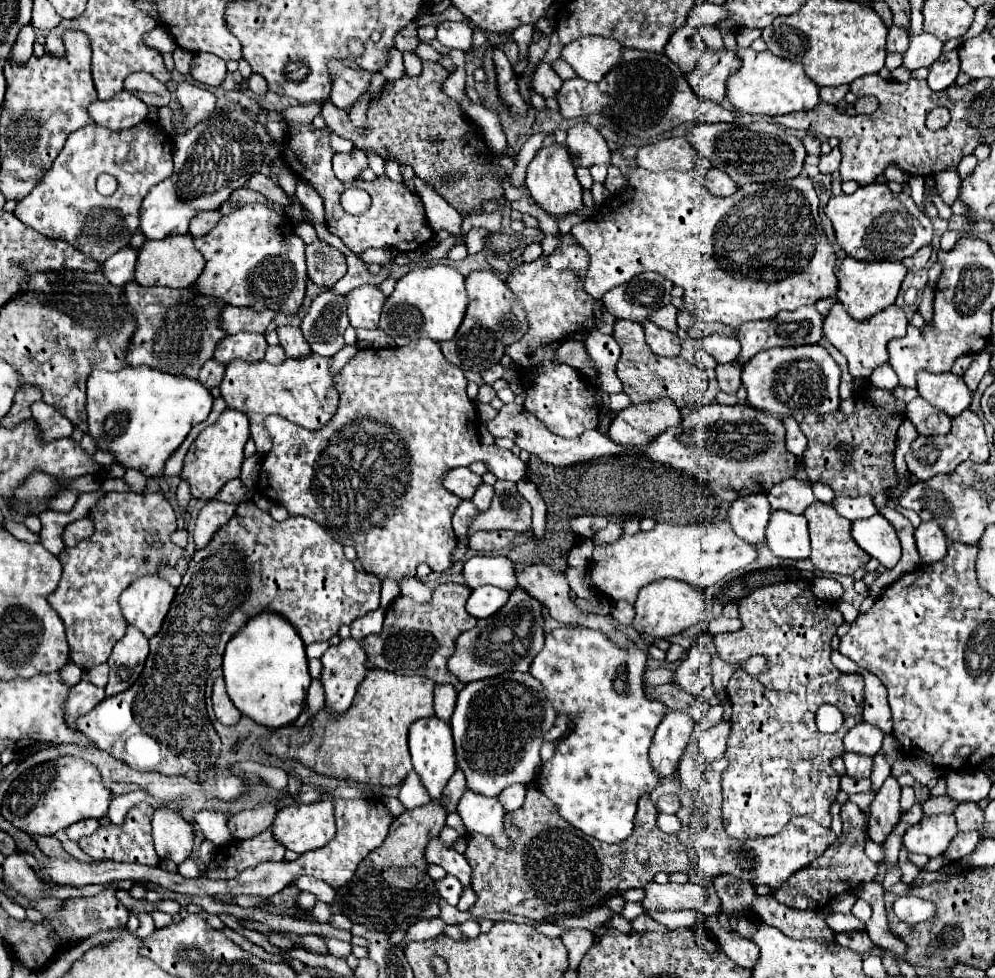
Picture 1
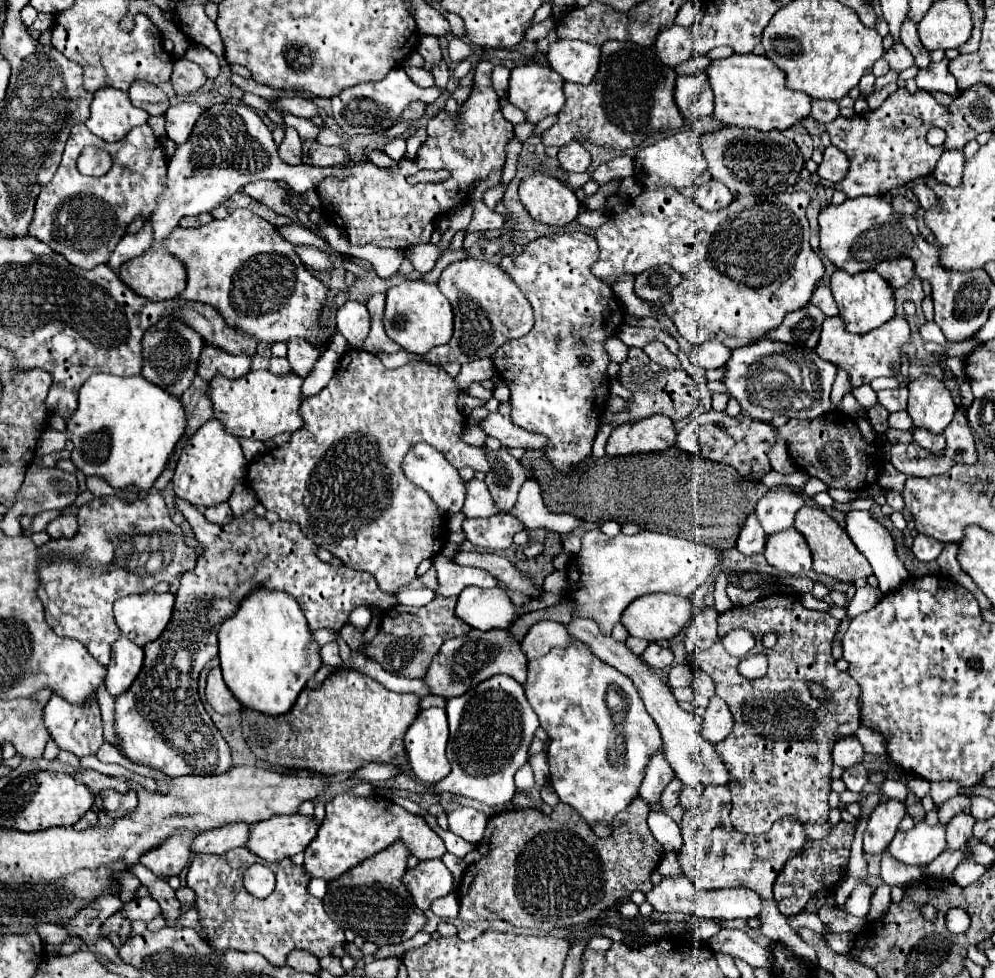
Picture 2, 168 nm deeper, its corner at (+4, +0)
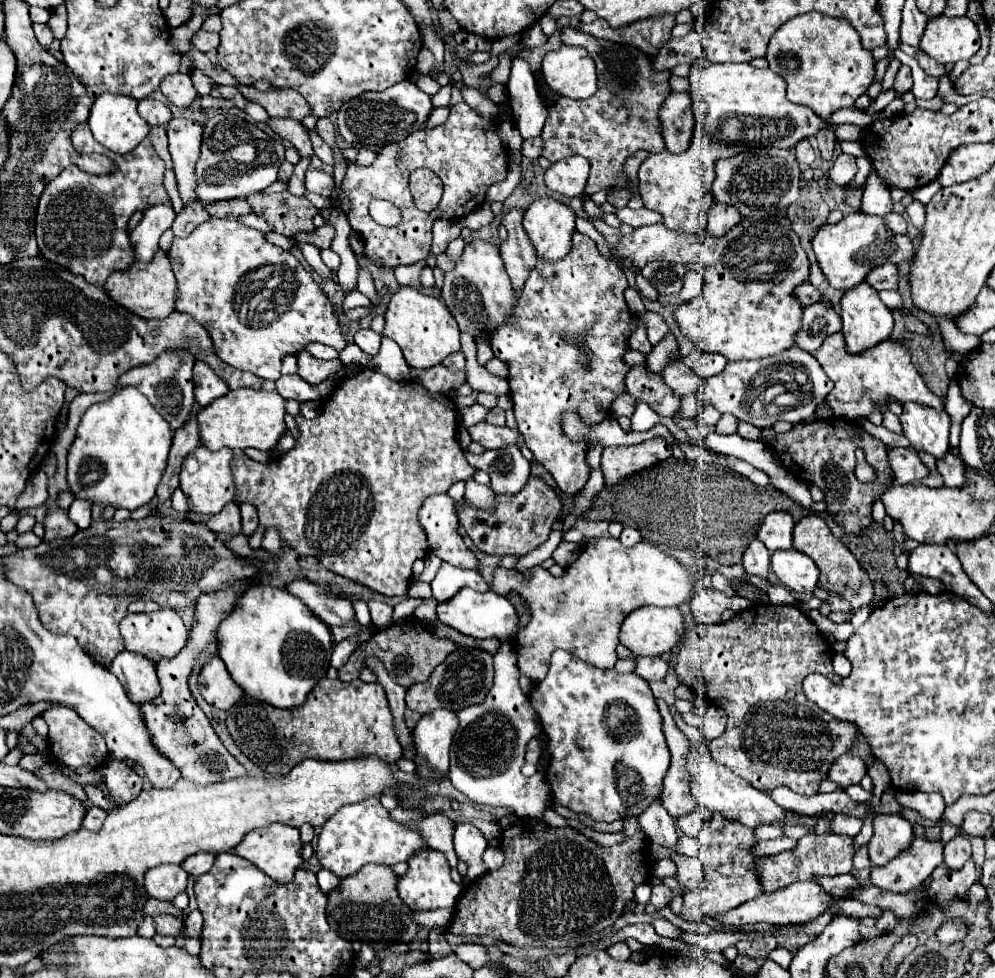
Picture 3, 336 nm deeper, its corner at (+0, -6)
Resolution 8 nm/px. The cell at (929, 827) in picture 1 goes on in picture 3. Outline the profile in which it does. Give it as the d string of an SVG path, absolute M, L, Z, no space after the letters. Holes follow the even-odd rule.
M913 839L907 853L901 853L885 867L871 867L871 883L883 891L907 893L921 887L933 869L943 863L943 843Z

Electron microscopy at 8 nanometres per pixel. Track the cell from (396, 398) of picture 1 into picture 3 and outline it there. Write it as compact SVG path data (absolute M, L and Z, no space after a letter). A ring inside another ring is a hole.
M363 369L355 377L345 379L337 385L337 389L331 393L331 397L323 405L323 413L317 419L305 419L303 415L295 417L297 429L299 429L299 439L295 441L295 447L287 451L285 455L269 461L269 463L259 463L249 459L245 453L239 453L233 457L233 483L237 487L237 497L235 503L251 503L257 509L259 515L259 527L269 529L275 527L279 531L279 537L285 545L289 545L297 557L315 557L325 569L347 577L359 585L365 585L377 593L383 593L387 597L403 597L409 589L411 581L411 565L419 559L425 557L427 553L427 537L425 531L419 525L417 513L425 497L433 493L447 493L447 489L457 483L457 481L467 481L473 477L475 467L471 467L465 457L461 447L457 445L457 413L455 405L447 395L441 393L429 393L421 383L415 381L393 381L387 375L383 375L377 369Z

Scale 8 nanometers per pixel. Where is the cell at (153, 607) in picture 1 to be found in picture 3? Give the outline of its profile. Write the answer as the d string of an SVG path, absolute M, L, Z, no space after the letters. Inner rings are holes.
M159 609L153 613L129 613L121 621L121 637L125 641L127 651L143 655L151 663L157 663L159 659L173 659L173 655L181 653L187 643L187 629L177 611Z

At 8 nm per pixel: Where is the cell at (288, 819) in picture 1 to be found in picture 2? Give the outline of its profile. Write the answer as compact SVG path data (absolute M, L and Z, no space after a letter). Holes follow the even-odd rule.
M275 815L253 825L247 849L267 861L281 861L301 853L315 839L319 825L313 815Z

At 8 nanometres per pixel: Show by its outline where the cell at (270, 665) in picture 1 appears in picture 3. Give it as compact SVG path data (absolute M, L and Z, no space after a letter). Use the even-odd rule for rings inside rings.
M249 585L237 607L217 631L219 657L243 691L273 707L291 709L305 701L309 691L327 675L333 635L301 599L271 585Z

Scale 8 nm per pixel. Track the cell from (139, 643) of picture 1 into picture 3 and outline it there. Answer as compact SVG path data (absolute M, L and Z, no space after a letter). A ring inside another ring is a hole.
M123 651L115 657L109 671L123 683L129 699L137 705L155 699L161 693L155 665L141 655Z

